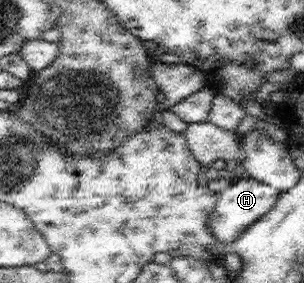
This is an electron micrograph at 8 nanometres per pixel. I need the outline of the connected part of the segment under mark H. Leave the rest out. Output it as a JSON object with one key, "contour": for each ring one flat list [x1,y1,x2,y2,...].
{"contour":[[247,177,241,180,236,179,222,193,220,204,217,205,217,213,212,217,213,234,217,234,219,242,225,242,233,247,251,226,260,221,261,217,265,217,265,213,273,212,273,209,276,209,279,199,281,199,281,191,275,189,273,185]]}

